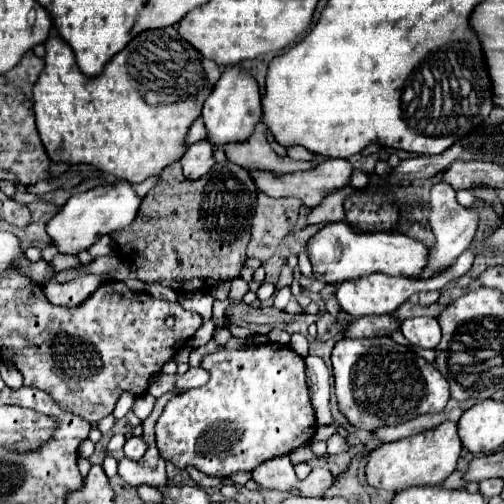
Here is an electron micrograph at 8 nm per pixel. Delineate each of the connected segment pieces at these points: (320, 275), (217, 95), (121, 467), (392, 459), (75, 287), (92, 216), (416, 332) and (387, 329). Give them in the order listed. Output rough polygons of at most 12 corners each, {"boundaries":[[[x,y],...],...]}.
{"boundaries":[[[326,224],[308,240],[326,284],[416,276],[428,248],[404,234]],[[234,66],[204,102],[212,148],[248,140],[262,118],[256,80]],[[172,396],[156,400],[142,422],[146,454],[120,460],[118,476],[130,486],[166,486],[164,458],[154,440],[154,422]],[[458,424],[368,454],[370,486],[438,486],[456,470]],[[98,276],[50,280],[44,294],[52,304],[76,306],[96,290]],[[128,180],[74,194],[46,232],[62,254],[128,228],[144,198]],[[408,318],[400,330],[420,348],[436,348],[436,318]],[[362,316],[346,326],[346,338],[388,336],[398,330],[392,316]]]}

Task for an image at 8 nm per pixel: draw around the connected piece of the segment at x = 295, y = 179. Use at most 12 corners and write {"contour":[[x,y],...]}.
{"contour":[[324,160],[292,174],[250,172],[272,198],[314,208],[350,186],[348,160]]}

